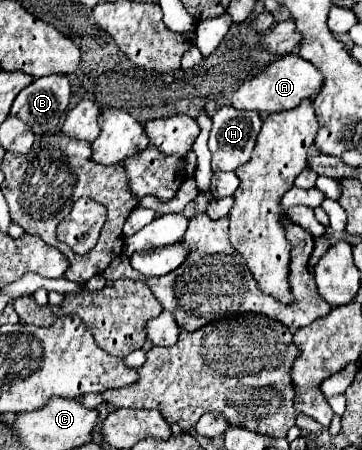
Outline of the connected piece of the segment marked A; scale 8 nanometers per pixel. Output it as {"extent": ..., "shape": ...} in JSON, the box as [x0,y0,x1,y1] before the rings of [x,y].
{"extent":[233,53,323,115],"shape":[[[291,53],[271,63],[263,73],[253,77],[249,83],[243,83],[233,95],[233,107],[239,111],[257,111],[259,115],[289,111],[301,105],[301,101],[305,99],[315,99],[317,91],[321,89],[321,83],[323,75],[317,71],[317,67],[313,67],[313,63],[301,59],[299,55]]]}

